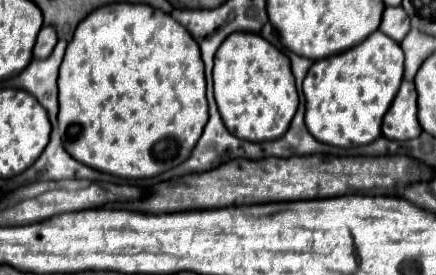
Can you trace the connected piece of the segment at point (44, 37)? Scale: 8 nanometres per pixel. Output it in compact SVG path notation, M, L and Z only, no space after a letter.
M43 26L43 28L41 28L41 32L39 32L39 36L37 36L37 44L35 44L33 56L35 56L35 58L39 58L39 60L47 58L47 56L53 52L55 44L57 44L55 28L53 28L53 26Z

